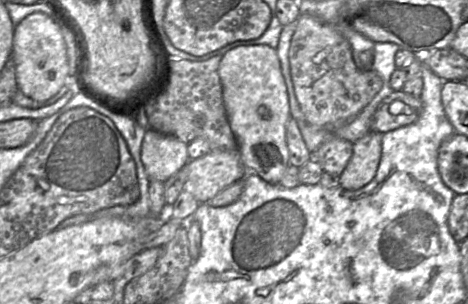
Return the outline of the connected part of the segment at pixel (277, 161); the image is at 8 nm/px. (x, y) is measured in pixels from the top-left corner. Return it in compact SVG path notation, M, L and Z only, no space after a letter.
M263 44L234 47L222 56L218 73L226 115L244 167L279 185L289 165L286 124L291 115L277 50Z

